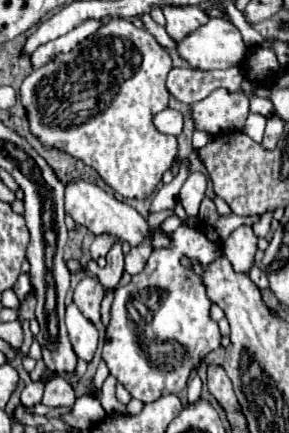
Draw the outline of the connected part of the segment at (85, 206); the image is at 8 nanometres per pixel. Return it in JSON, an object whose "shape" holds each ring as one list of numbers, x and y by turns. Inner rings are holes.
{"shape":[[78,181,78,183,72,183,66,187,66,213,72,215,78,225,84,225,94,235,112,233,118,239,128,241,132,247,142,245,144,241,150,241,154,249,162,249,162,247,170,245,170,235,164,233,160,227,152,229,148,225,148,219,142,217,134,207,130,207,124,201,118,201,114,195,110,195,104,189,100,189,98,185,92,185,86,181]]}

